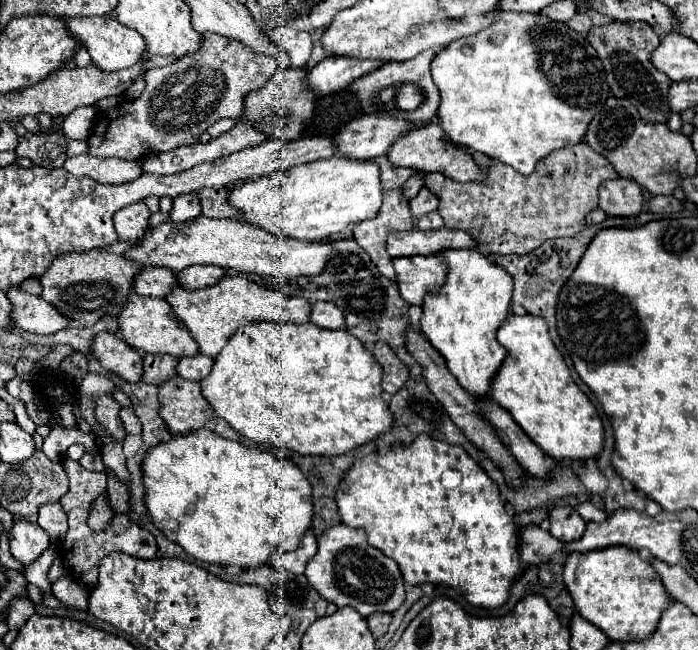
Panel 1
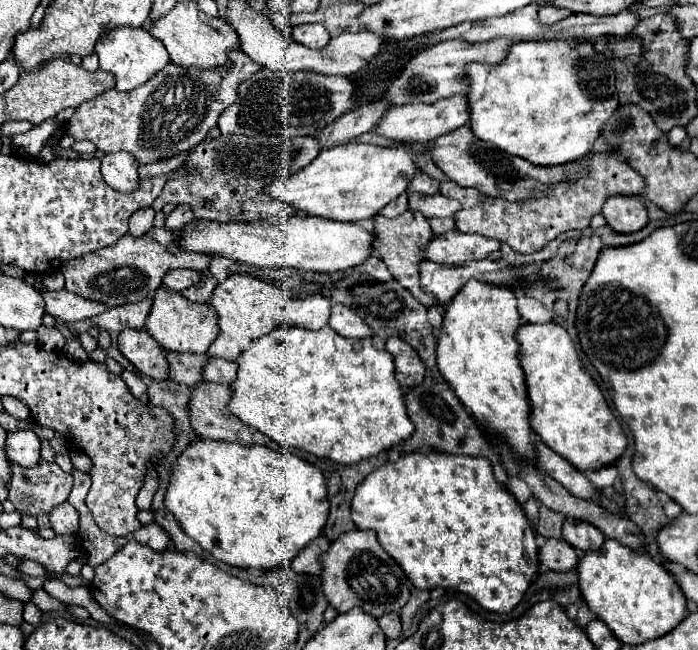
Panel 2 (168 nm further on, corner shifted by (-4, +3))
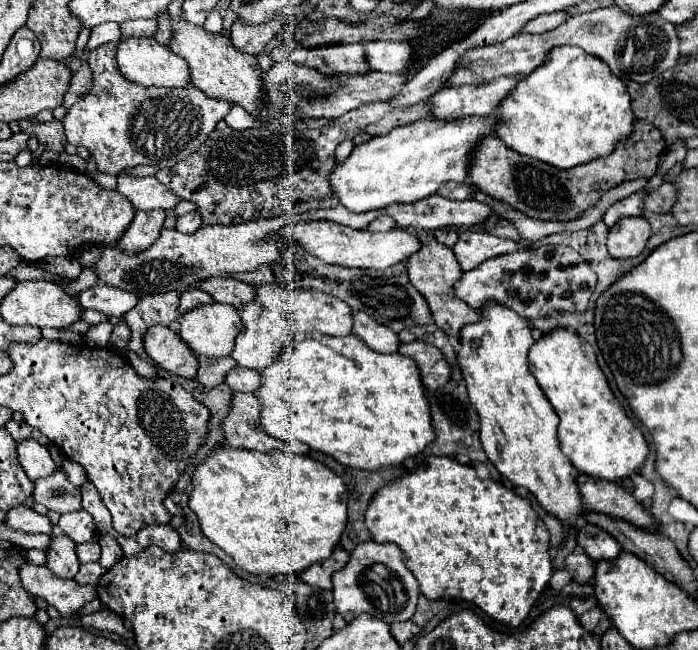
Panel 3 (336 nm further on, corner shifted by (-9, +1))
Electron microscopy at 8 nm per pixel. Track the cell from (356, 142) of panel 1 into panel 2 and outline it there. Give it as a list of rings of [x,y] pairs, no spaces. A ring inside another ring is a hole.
[[[453,95],[449,99],[441,99],[437,103],[425,105],[425,103],[409,103],[409,105],[401,105],[401,107],[389,107],[389,111],[383,113],[383,117],[379,119],[377,127],[373,129],[373,133],[395,141],[395,143],[429,143],[433,139],[437,139],[443,133],[449,133],[461,125],[467,123],[467,103],[465,103],[465,95]]]

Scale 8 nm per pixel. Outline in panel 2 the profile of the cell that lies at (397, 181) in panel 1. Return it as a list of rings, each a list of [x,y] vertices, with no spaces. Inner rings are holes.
[[[417,171],[417,173],[409,179],[409,189],[407,189],[407,191],[409,191],[409,193],[419,191],[419,193],[433,195],[433,193],[437,193],[437,181],[431,179],[429,175],[425,175],[423,171]]]

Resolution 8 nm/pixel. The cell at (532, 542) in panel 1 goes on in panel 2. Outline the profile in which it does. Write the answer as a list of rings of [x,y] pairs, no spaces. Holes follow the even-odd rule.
[[[547,539],[539,547],[539,565],[551,571],[569,571],[577,565],[575,547],[571,547],[563,539]]]

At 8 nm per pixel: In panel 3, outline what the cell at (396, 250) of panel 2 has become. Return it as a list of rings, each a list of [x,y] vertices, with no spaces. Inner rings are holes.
[[[420,233],[420,241],[422,241],[422,249],[414,255],[410,255],[408,259],[408,277],[410,283],[424,295],[424,299],[430,305],[432,317],[436,321],[436,325],[452,337],[460,337],[460,329],[466,323],[474,323],[480,321],[480,313],[476,309],[472,309],[470,305],[466,305],[464,301],[460,301],[454,295],[454,283],[460,281],[462,277],[462,269],[460,263],[456,261],[456,255],[452,249],[446,249],[444,245],[438,245],[438,241],[426,233]]]

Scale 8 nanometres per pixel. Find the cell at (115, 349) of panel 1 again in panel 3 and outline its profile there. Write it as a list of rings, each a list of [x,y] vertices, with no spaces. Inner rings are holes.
[[[154,325],[144,335],[146,353],[166,371],[176,373],[180,377],[194,379],[198,373],[198,359],[188,349],[186,343],[180,341],[180,335],[166,325]]]

